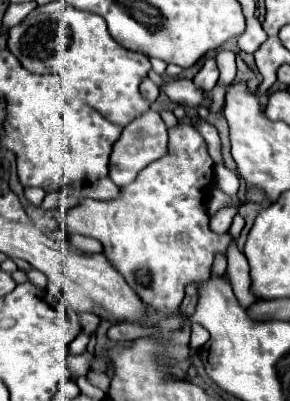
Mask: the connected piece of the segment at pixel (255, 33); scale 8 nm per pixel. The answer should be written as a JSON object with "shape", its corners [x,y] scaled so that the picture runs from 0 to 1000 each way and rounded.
{"shape":[[[883,40],[848,45],[848,55],[855,55],[855,70],[848,70],[848,80],[821,95],[821,120],[828,120],[834,130],[883,130],[890,115],[897,115],[924,90],[910,85],[910,75],[903,75],[903,65],[897,65],[897,55],[890,55]]]}

